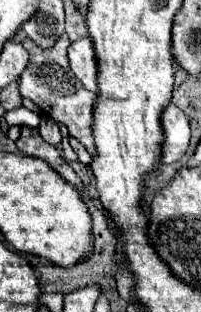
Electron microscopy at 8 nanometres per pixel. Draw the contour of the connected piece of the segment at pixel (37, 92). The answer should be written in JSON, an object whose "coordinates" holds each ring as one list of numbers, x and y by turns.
{"coordinates":[[62,34,54,48,40,48,36,42,32,42,28,36,24,38,24,48,30,52,30,64,20,76,20,94,34,104,40,106,42,116,52,118,54,122,64,122,70,136,80,140,90,154,96,152,94,138,92,138,92,104,94,104,94,92,88,92,82,82,74,76,74,72,68,66,66,50,70,46,68,34]]}

